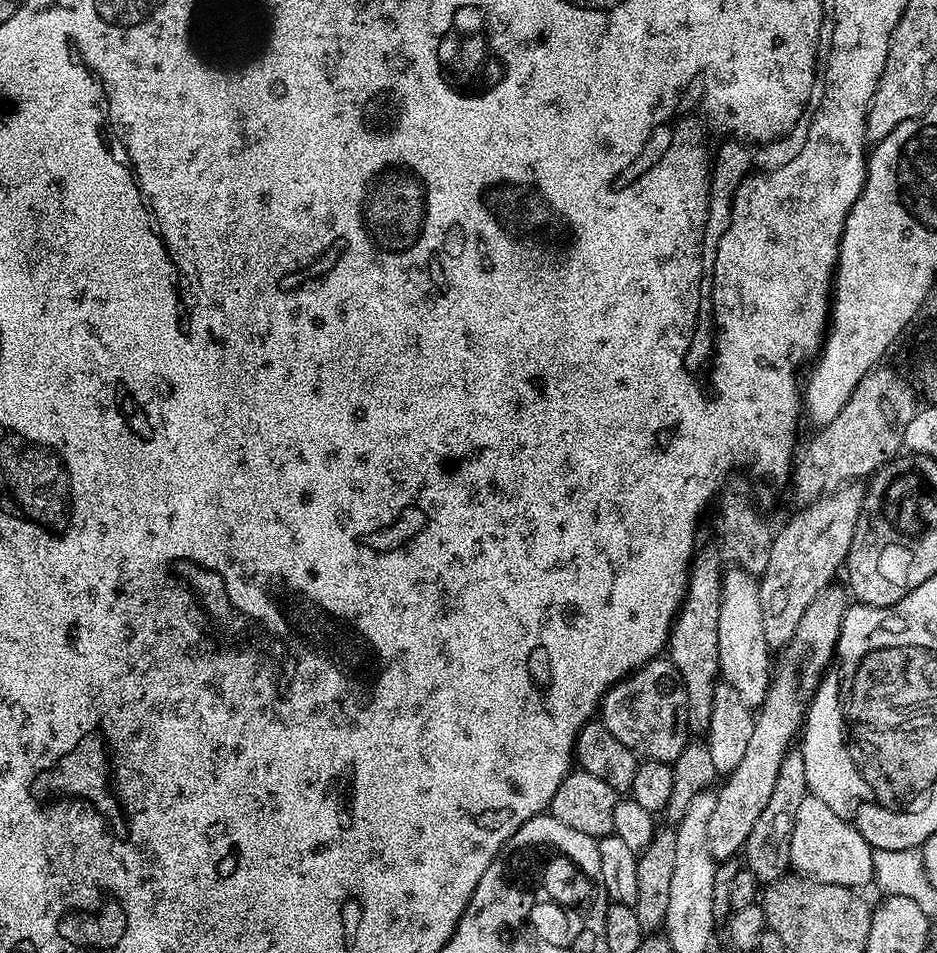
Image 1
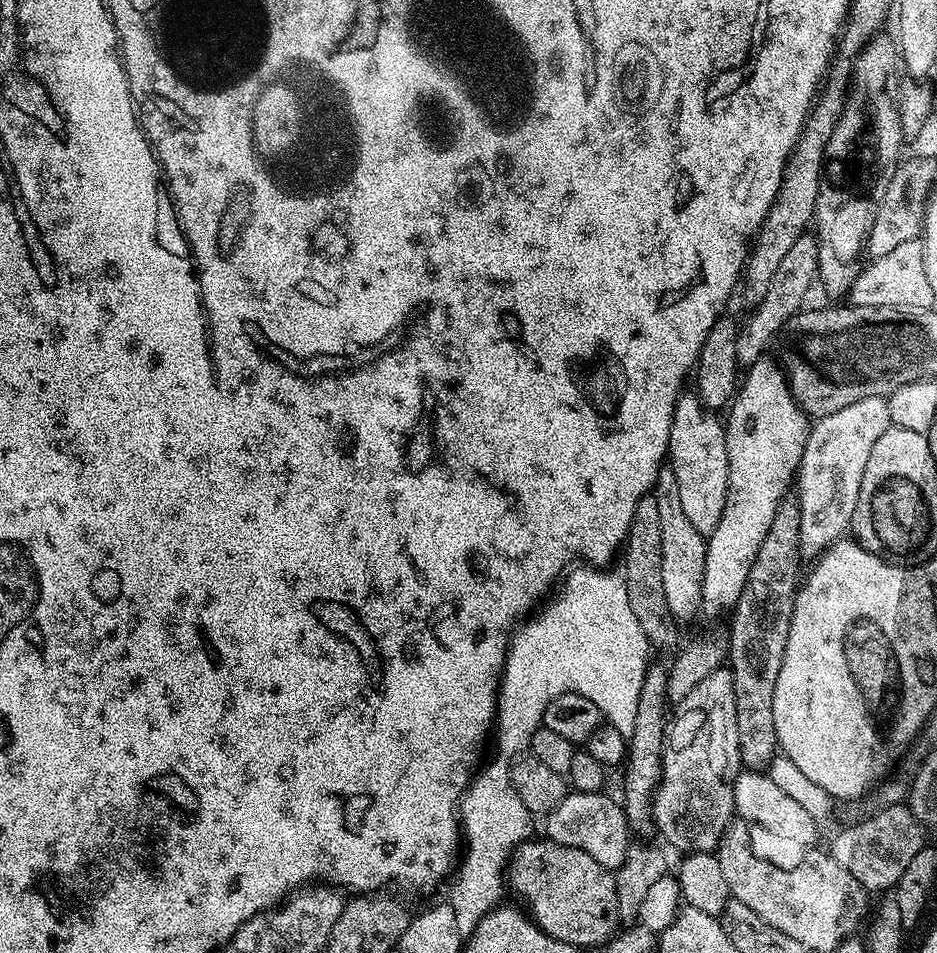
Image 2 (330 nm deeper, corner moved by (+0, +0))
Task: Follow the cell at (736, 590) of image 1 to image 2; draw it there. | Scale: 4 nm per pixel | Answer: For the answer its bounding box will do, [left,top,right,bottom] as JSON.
[668,394,728,534]

